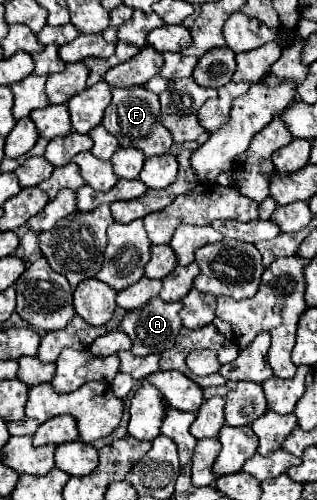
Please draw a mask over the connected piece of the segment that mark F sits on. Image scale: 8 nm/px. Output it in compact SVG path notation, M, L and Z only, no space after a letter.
M134 86L134 88L112 88L112 104L106 108L102 126L114 134L124 148L138 148L144 152L146 158L166 154L168 148L172 146L172 136L170 132L162 126L160 118L160 102L154 92L150 92L144 86Z

